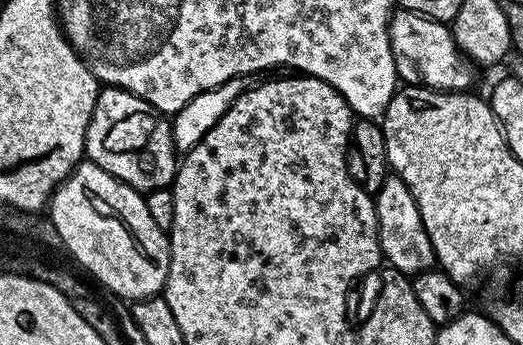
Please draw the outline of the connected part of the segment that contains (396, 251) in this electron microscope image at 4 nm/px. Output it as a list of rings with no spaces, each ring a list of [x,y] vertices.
[[[389,177],[382,189],[375,192],[374,198],[380,254],[386,260],[387,266],[398,269],[409,277],[433,270],[437,266],[434,245],[426,233],[426,225],[422,225],[422,213],[418,213],[418,201],[414,201],[414,193],[410,193],[410,189],[402,180]]]

